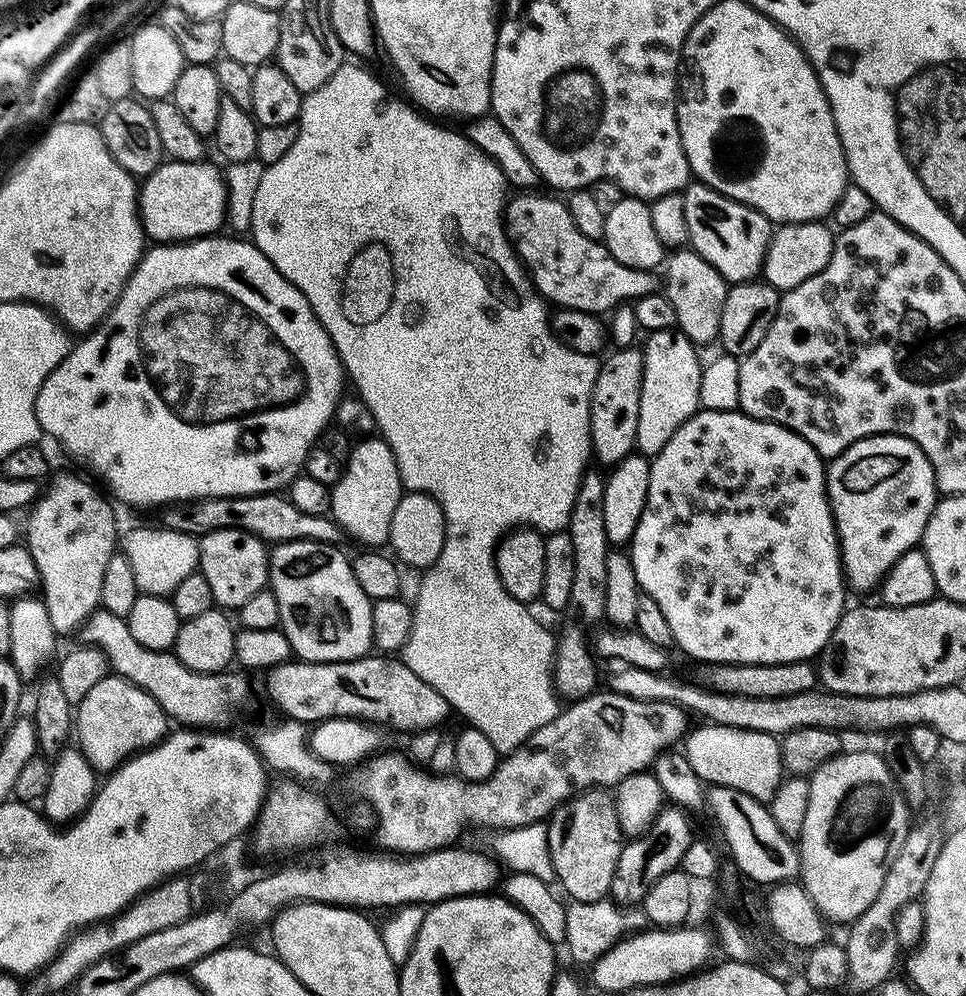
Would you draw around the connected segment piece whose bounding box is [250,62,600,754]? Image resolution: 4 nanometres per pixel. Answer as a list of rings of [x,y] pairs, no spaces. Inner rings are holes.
[[[351,62],[341,64],[338,70],[334,70],[334,74],[327,82],[322,86],[318,86],[318,90],[307,93],[304,96],[304,105],[300,111],[300,119],[298,121],[300,129],[298,130],[298,138],[294,141],[294,146],[290,146],[289,152],[279,162],[267,165],[262,174],[262,182],[258,182],[258,190],[254,193],[254,214],[252,215],[250,239],[258,250],[262,250],[262,254],[266,254],[266,258],[270,258],[270,262],[274,262],[274,270],[278,270],[278,274],[282,274],[282,278],[289,280],[306,298],[306,302],[310,302],[318,322],[322,322],[326,334],[330,334],[332,345],[336,348],[337,354],[340,355],[340,362],[344,366],[347,379],[350,381],[351,387],[352,384],[356,387],[354,389],[355,395],[362,399],[369,408],[370,414],[373,415],[376,423],[375,431],[388,443],[390,450],[394,454],[396,465],[400,471],[401,485],[409,492],[430,494],[430,498],[434,498],[434,502],[438,502],[438,506],[442,506],[442,514],[446,518],[446,542],[442,546],[442,554],[435,564],[421,575],[424,577],[420,580],[420,589],[417,590],[416,600],[414,599],[412,604],[414,626],[410,630],[410,638],[406,642],[406,646],[402,649],[402,659],[406,666],[410,666],[410,670],[414,670],[414,674],[418,674],[418,678],[422,678],[422,682],[434,686],[434,690],[438,690],[438,694],[442,694],[442,698],[446,698],[449,709],[456,711],[457,708],[468,719],[465,721],[471,727],[482,730],[486,734],[486,738],[490,738],[490,742],[494,742],[497,752],[507,754],[522,747],[530,738],[530,734],[534,734],[534,730],[546,726],[546,722],[550,722],[557,716],[562,711],[562,703],[560,704],[561,697],[557,693],[556,683],[552,680],[552,660],[556,656],[557,637],[554,635],[554,632],[552,636],[551,630],[546,625],[539,624],[536,621],[535,614],[531,612],[533,609],[529,605],[513,598],[502,586],[502,582],[498,578],[498,570],[496,569],[496,545],[509,532],[521,526],[535,528],[541,534],[562,532],[567,529],[570,522],[570,514],[574,510],[574,498],[578,494],[578,486],[582,482],[584,473],[589,467],[588,460],[590,461],[592,456],[590,398],[594,390],[594,382],[598,378],[600,360],[595,355],[584,356],[572,349],[568,349],[552,332],[549,320],[549,305],[544,297],[537,292],[535,286],[532,285],[532,280],[528,277],[528,272],[524,269],[524,265],[521,264],[520,257],[516,255],[516,250],[513,248],[512,241],[509,240],[504,226],[504,210],[506,201],[510,196],[510,185],[496,162],[488,157],[474,142],[468,140],[463,131],[458,130],[458,132],[454,132],[450,128],[442,128],[436,125],[439,123],[433,122],[417,111],[411,103],[405,102],[403,99],[400,100],[391,100],[383,86],[366,69],[359,68],[358,65],[351,64]]]

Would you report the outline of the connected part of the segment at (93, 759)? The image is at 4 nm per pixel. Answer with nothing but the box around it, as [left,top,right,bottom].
[74,674,170,774]

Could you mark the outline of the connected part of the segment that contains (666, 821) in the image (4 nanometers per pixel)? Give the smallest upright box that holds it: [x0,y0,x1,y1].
[611,806,694,906]

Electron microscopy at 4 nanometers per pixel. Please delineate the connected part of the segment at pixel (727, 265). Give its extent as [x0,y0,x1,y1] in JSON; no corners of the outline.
[682,182,773,285]

